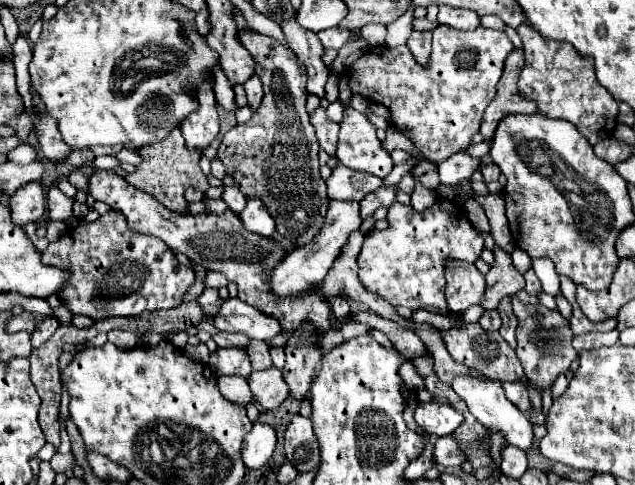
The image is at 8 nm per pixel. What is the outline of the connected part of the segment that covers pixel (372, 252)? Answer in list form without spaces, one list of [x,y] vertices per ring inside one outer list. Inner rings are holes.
[[[436,199],[436,203],[426,211],[414,211],[410,205],[394,201],[388,207],[388,227],[384,231],[372,231],[366,235],[358,267],[362,285],[386,299],[390,305],[404,305],[408,309],[418,309],[434,305],[446,307],[444,299],[444,269],[448,259],[460,259],[466,263],[476,263],[484,249],[482,235],[472,227],[466,213],[450,199]]]

